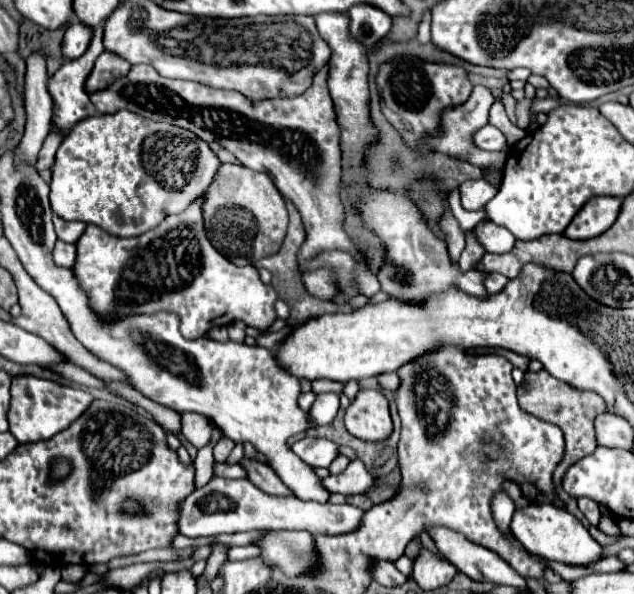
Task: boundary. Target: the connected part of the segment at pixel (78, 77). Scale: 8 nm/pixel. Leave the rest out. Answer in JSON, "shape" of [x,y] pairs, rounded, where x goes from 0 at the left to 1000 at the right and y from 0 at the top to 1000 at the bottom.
{"shape":[[[158,37],[151,47],[148,47],[148,61],[145,61],[145,74],[139,77],[139,88],[132,88],[132,94],[120,98],[120,101],[107,101],[98,108],[98,114],[76,135],[76,155],[88,175],[88,185],[85,185],[85,212],[91,219],[101,219],[101,215],[117,215],[126,202],[132,199],[142,199],[142,195],[151,195],[151,182],[145,182],[145,172],[142,162],[132,155],[132,135],[136,128],[145,121],[145,111],[148,111],[148,101],[164,88],[164,77],[161,77],[161,47],[164,47],[164,37]]]}

